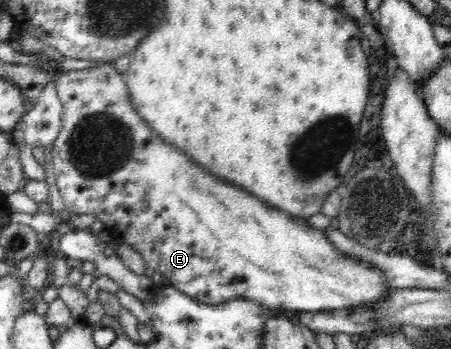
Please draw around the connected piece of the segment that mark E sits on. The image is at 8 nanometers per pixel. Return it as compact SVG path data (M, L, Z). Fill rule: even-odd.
M101 59L95 61L95 64L89 68L71 70L70 72L61 70L55 90L57 100L61 103L61 112L59 113L59 130L50 144L50 161L65 208L69 210L69 214L74 212L75 216L93 214L97 220L103 222L105 230L110 232L112 242L133 247L143 257L146 266L151 268L153 272L163 274L166 282L169 282L175 289L184 292L202 304L221 304L221 302L225 303L225 300L233 300L233 298L247 298L271 311L292 310L297 311L297 313L357 308L363 304L373 304L375 300L381 300L387 291L391 291L391 289L385 289L383 274L379 273L377 269L371 269L368 264L357 262L354 258L346 258L337 252L324 233L305 223L305 219L291 216L289 213L265 203L263 199L247 192L243 187L237 188L237 185L225 182L225 179L221 179L221 177L211 175L207 171L207 167L201 166L201 164L197 166L197 162L191 160L185 152L181 152L181 148L177 148L177 145L167 143L133 107L125 76L119 73L113 61L106 62L105 59Z

